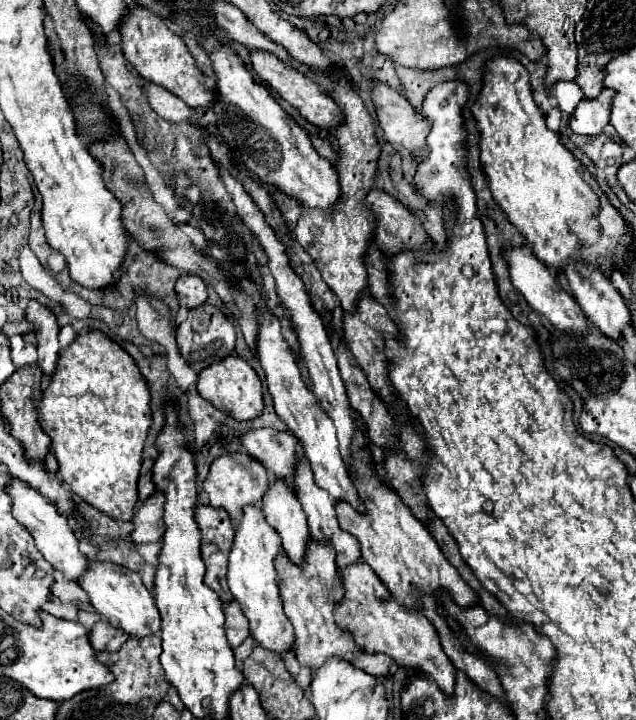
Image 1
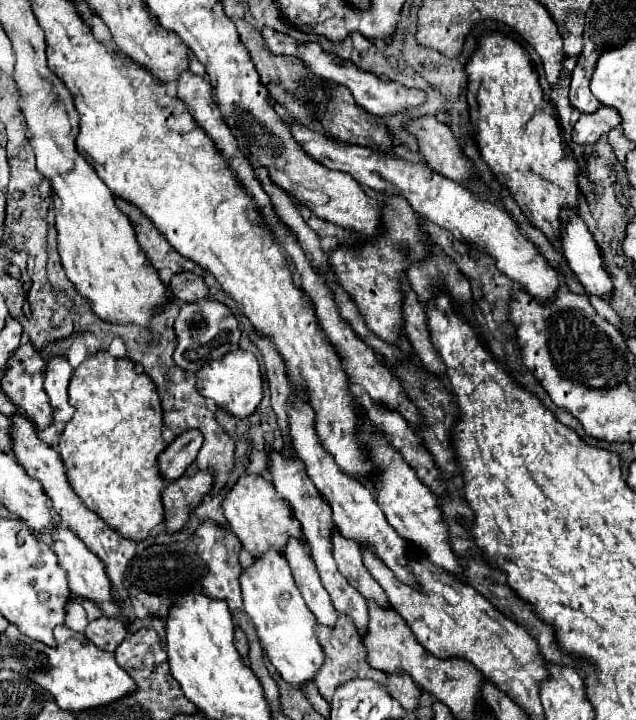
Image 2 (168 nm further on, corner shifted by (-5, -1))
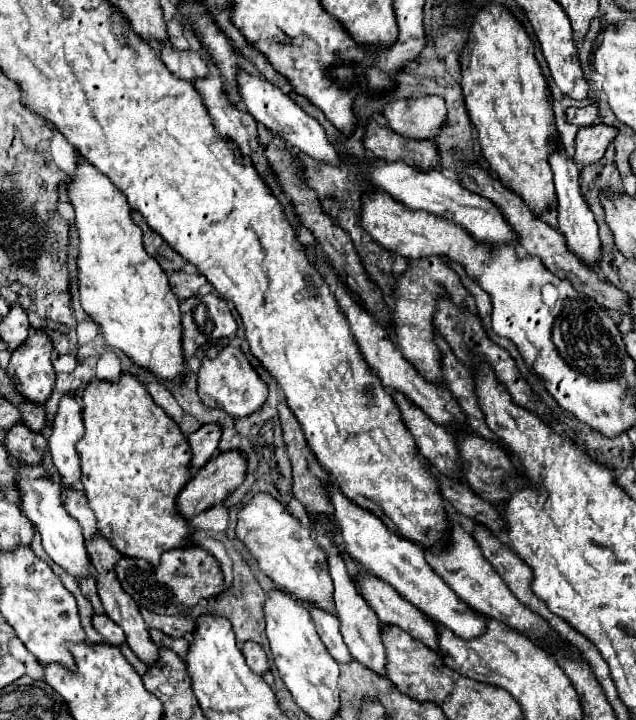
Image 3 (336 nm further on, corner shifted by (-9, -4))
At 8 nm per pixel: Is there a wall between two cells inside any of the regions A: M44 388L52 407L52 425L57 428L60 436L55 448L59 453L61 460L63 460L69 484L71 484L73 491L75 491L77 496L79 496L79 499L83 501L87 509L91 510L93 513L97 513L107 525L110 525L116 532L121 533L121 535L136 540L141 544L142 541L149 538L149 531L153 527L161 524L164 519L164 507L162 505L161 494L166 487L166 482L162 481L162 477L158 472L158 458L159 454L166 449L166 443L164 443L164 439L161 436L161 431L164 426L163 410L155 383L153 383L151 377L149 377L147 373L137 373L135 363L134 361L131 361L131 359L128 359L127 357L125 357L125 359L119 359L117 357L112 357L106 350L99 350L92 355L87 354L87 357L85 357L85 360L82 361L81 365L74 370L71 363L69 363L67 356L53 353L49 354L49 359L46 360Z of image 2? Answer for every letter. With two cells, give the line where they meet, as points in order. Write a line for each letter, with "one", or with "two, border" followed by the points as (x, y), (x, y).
A: two, border (74, 370), (67, 385), (67, 401), (73, 408), (73, 412), (63, 425), (59, 435)

